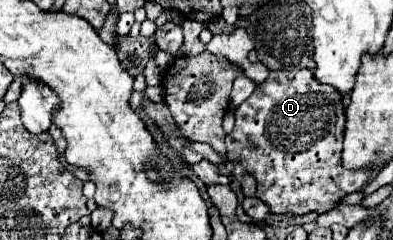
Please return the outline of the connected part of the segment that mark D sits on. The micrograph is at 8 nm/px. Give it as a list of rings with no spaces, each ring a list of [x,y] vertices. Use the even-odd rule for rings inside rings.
[[[298,69],[298,71],[272,71],[268,75],[268,79],[260,85],[256,85],[254,93],[234,111],[234,117],[236,117],[236,125],[234,125],[234,131],[226,137],[226,147],[228,147],[228,159],[230,161],[240,161],[242,167],[258,181],[258,189],[256,189],[256,197],[260,201],[264,201],[268,207],[270,207],[270,213],[276,213],[276,215],[306,215],[310,211],[314,213],[326,213],[330,211],[332,207],[336,207],[346,195],[354,193],[354,191],[360,191],[368,181],[370,181],[370,171],[348,171],[342,167],[340,163],[340,155],[342,155],[342,133],[344,133],[344,121],[346,121],[346,115],[344,115],[344,105],[342,105],[342,99],[340,95],[336,95],[336,91],[332,91],[332,87],[328,85],[322,85],[322,83],[316,83],[314,75],[310,69]]]

